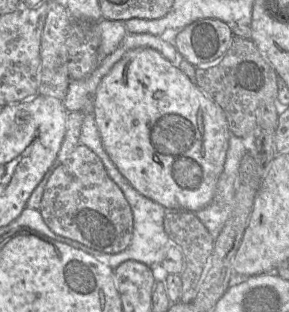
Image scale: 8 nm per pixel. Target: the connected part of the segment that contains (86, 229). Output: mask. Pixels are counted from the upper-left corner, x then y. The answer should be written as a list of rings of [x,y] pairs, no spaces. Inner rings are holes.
[[[81,144],[53,171],[39,211],[57,235],[107,254],[124,251],[133,237],[133,213],[122,190],[109,177],[101,159]]]

